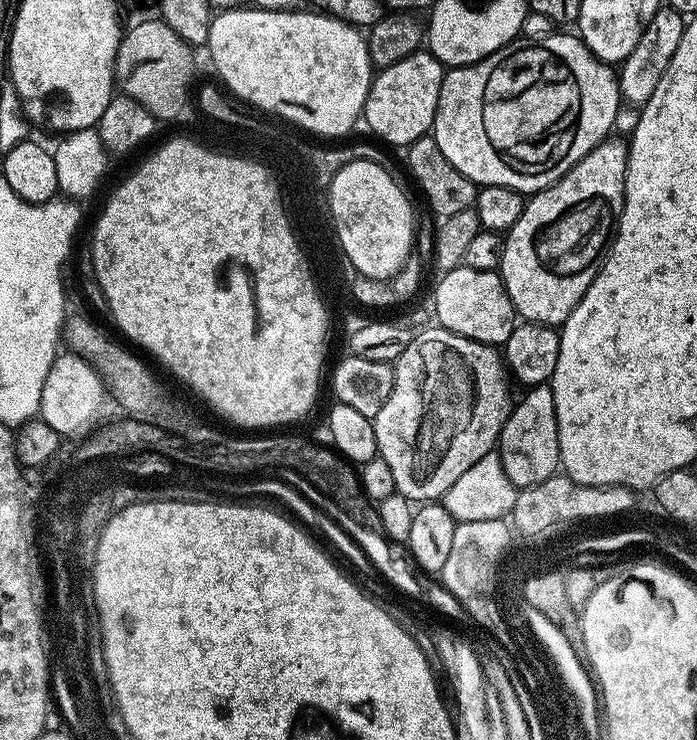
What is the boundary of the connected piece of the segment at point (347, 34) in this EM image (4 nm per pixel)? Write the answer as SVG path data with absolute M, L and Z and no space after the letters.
M237 6L217 11L209 26L206 50L212 55L217 74L224 79L223 87L232 96L264 112L273 112L281 116L278 117L281 121L305 133L313 132L316 138L344 136L355 126L356 120L358 124L374 75L365 33L319 10L272 13L255 6Z

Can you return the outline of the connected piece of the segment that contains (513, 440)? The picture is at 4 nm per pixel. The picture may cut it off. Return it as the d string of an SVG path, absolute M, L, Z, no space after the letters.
M538 384L527 389L524 397L515 401L506 426L502 426L498 451L502 470L517 490L529 488L546 478L557 475L560 468L558 450L558 418L554 406L554 394L548 384Z

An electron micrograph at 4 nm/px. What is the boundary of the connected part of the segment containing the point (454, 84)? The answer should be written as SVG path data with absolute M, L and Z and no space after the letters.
M553 34L535 42L517 38L477 64L445 71L430 135L438 142L438 150L446 154L446 162L476 185L506 186L535 194L558 182L590 150L609 139L620 104L620 82L613 65L599 60L579 35Z

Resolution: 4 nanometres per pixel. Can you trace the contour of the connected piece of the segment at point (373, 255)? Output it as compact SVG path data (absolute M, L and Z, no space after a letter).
M372 161L350 162L334 175L327 197L331 201L332 222L342 248L360 276L388 280L402 270L414 252L412 204L389 169Z

